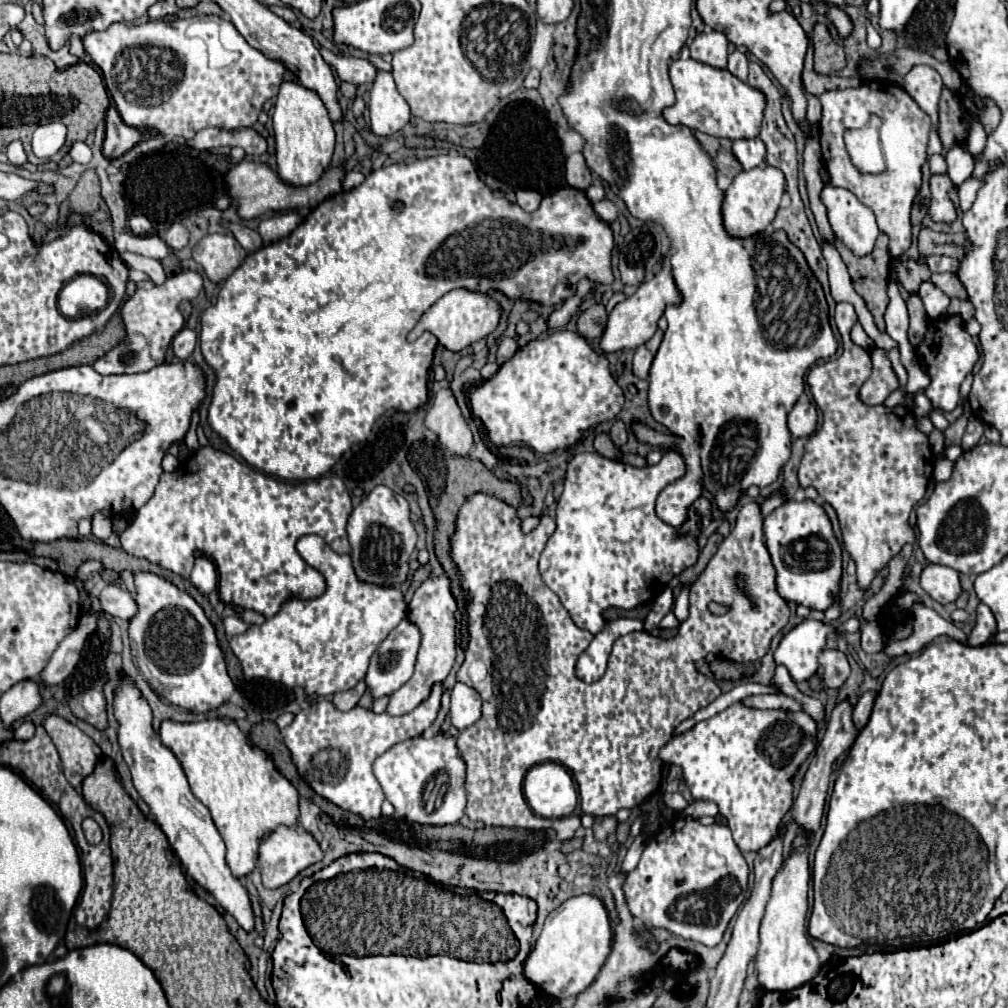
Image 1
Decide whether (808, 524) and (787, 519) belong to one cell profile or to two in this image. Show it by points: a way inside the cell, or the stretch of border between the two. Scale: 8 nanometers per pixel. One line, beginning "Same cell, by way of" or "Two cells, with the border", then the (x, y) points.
Same cell, by way of (804, 531), (795, 527)

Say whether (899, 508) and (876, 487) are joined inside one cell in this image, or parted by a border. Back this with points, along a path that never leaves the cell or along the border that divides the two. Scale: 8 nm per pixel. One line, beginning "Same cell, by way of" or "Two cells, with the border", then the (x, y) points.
Same cell, by way of (887, 503)

